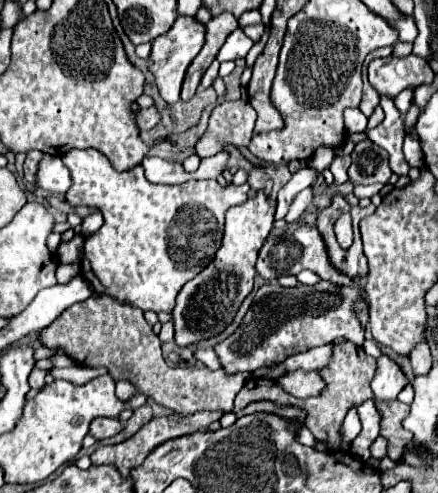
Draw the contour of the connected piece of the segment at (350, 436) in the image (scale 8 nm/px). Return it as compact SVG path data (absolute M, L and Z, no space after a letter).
M350 408L350 412L346 414L346 418L342 422L342 432L344 432L344 436L342 436L342 448L340 450L348 452L346 450L348 444L360 434L360 422L358 422L358 410L356 408Z

